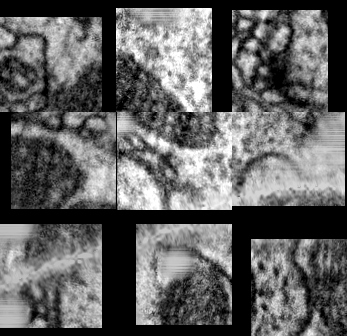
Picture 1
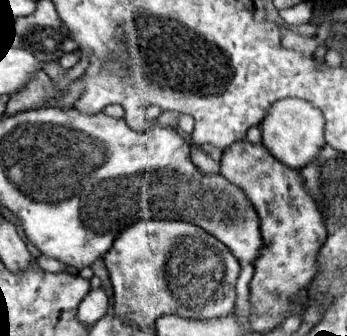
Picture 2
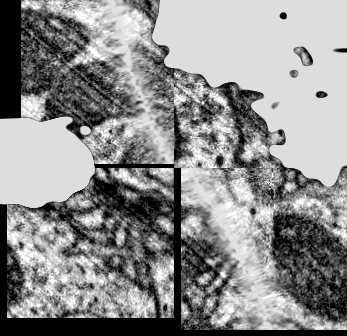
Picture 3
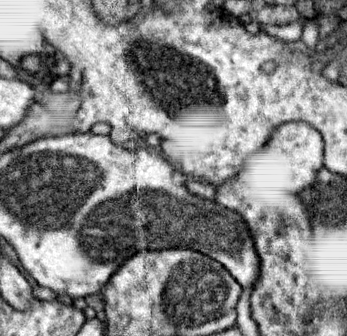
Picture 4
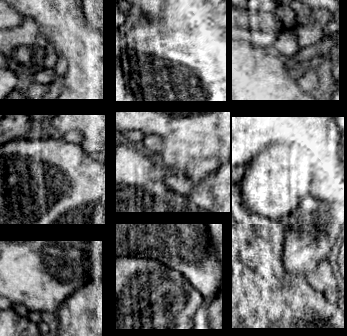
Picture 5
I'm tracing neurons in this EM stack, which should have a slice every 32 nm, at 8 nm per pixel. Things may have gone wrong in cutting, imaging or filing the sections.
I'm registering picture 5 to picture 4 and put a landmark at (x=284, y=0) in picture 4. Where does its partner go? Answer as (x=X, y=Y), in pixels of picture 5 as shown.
(x=258, y=6)

